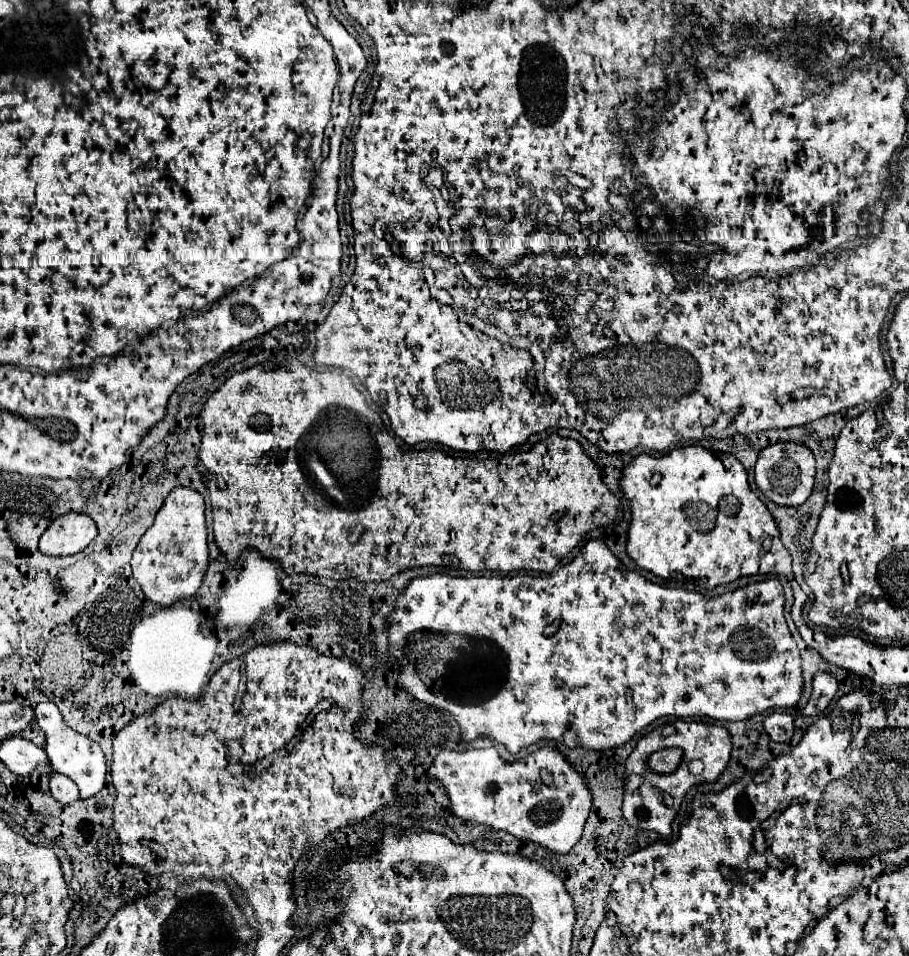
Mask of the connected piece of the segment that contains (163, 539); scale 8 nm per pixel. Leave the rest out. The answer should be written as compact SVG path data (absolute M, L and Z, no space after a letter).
M177 487L169 493L159 509L155 523L141 537L133 559L133 577L139 581L145 597L159 605L171 605L189 599L199 589L207 571L207 531L205 531L205 503L203 497L189 489Z

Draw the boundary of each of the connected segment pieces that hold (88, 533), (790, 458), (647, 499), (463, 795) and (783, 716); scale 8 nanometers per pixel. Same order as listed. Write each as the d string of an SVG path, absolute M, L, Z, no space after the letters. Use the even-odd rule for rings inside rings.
M65 513L57 517L39 539L39 551L51 557L75 555L97 537L95 521L85 513Z
M775 443L759 453L755 463L757 489L781 507L799 507L807 501L815 483L815 457L809 447L801 443Z
M699 445L677 447L661 457L651 457L643 453L635 457L629 463L629 467L623 469L621 489L625 497L631 501L631 511L633 511L633 521L627 539L627 553L639 567L659 577L681 573L693 579L707 579L709 589L731 583L739 577L770 573L785 575L793 587L793 597L795 597L791 617L795 623L799 623L797 629L801 637L807 633L807 629L805 631L801 629L809 625L805 625L803 607L799 607L799 603L807 603L807 593L793 579L791 555L779 539L779 527L773 515L769 513L765 503L751 491L747 481L747 471L733 455L723 453L721 461L715 451L703 449Z
M495 747L463 753L447 749L435 757L427 775L445 785L451 799L451 811L457 817L507 831L519 839L533 841L557 853L569 853L581 839L583 825L593 807L593 795L585 777L573 769L561 751L553 747L537 749L515 763L503 761ZM543 769L551 773L551 785L541 781L539 773Z
M775 711L763 721L763 727L771 739L775 739L775 742L784 743L790 741L793 736L794 721L793 715Z

